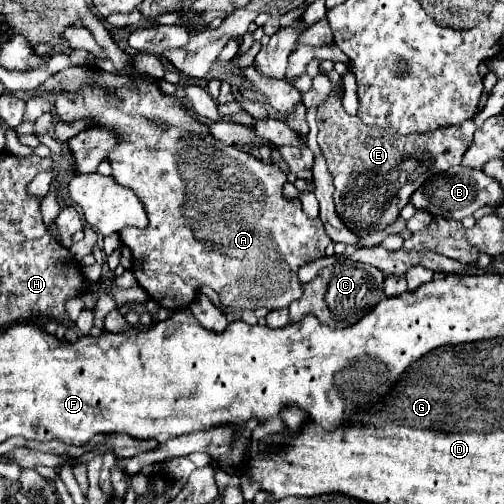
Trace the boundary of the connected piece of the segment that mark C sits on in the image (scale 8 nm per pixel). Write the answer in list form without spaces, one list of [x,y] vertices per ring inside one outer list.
[[[344,259],[344,263],[330,265],[318,273],[318,277],[310,283],[304,283],[304,297],[300,301],[292,301],[290,309],[290,323],[298,323],[304,315],[312,313],[318,317],[318,321],[336,327],[350,327],[356,321],[360,321],[364,315],[368,315],[384,297],[384,275],[380,269],[358,263],[352,259]]]

